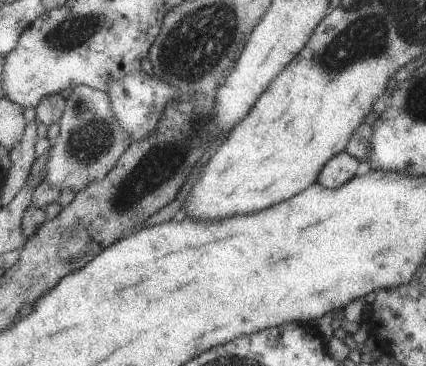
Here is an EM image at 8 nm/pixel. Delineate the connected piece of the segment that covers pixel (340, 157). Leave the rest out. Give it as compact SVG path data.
M347 152L336 153L319 170L316 182L324 188L335 189L349 181L364 169L364 164L351 157Z

